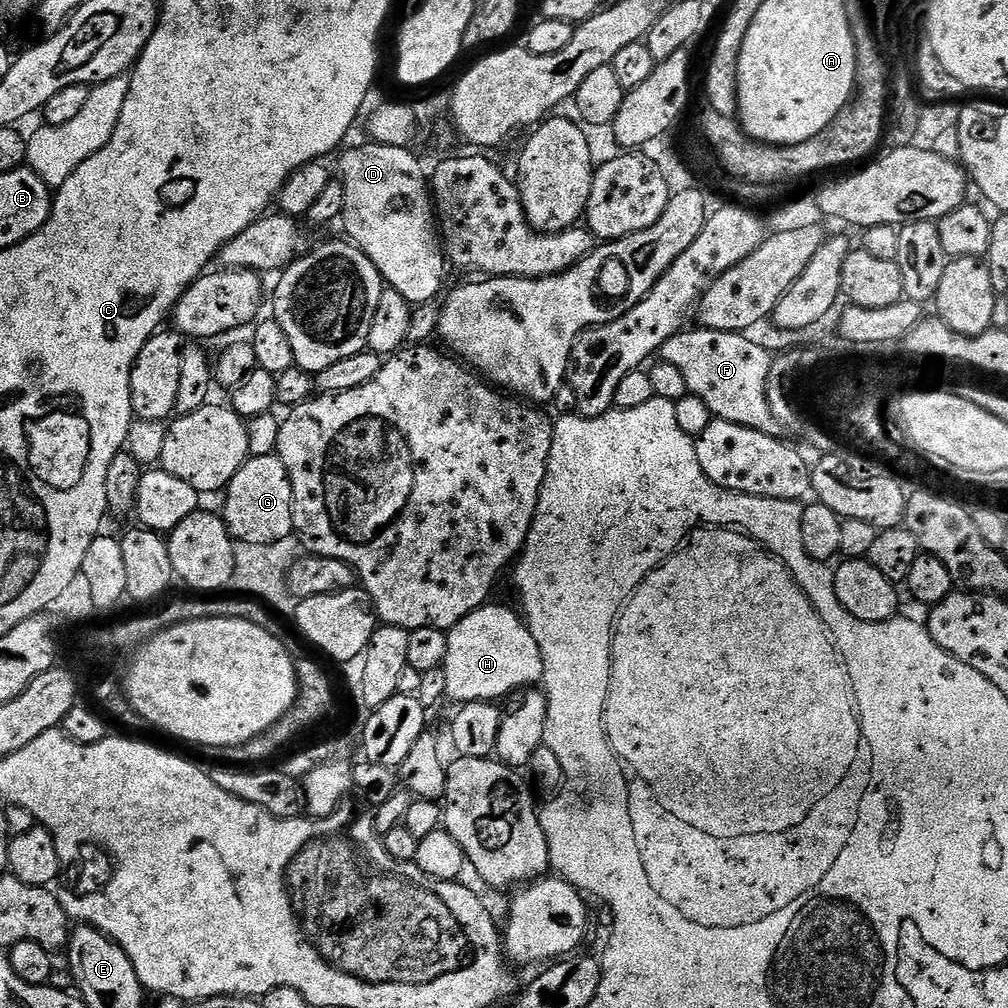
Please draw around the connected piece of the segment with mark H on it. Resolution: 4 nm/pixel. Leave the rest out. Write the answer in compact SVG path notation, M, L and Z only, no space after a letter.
M489 602L483 608L472 611L467 620L458 622L447 629L448 645L442 674L446 678L446 692L449 701L456 700L460 704L469 704L475 700L500 702L513 694L531 689L544 679L542 666L542 650L538 650L538 642L534 642L534 634L519 611L511 612L500 604Z

